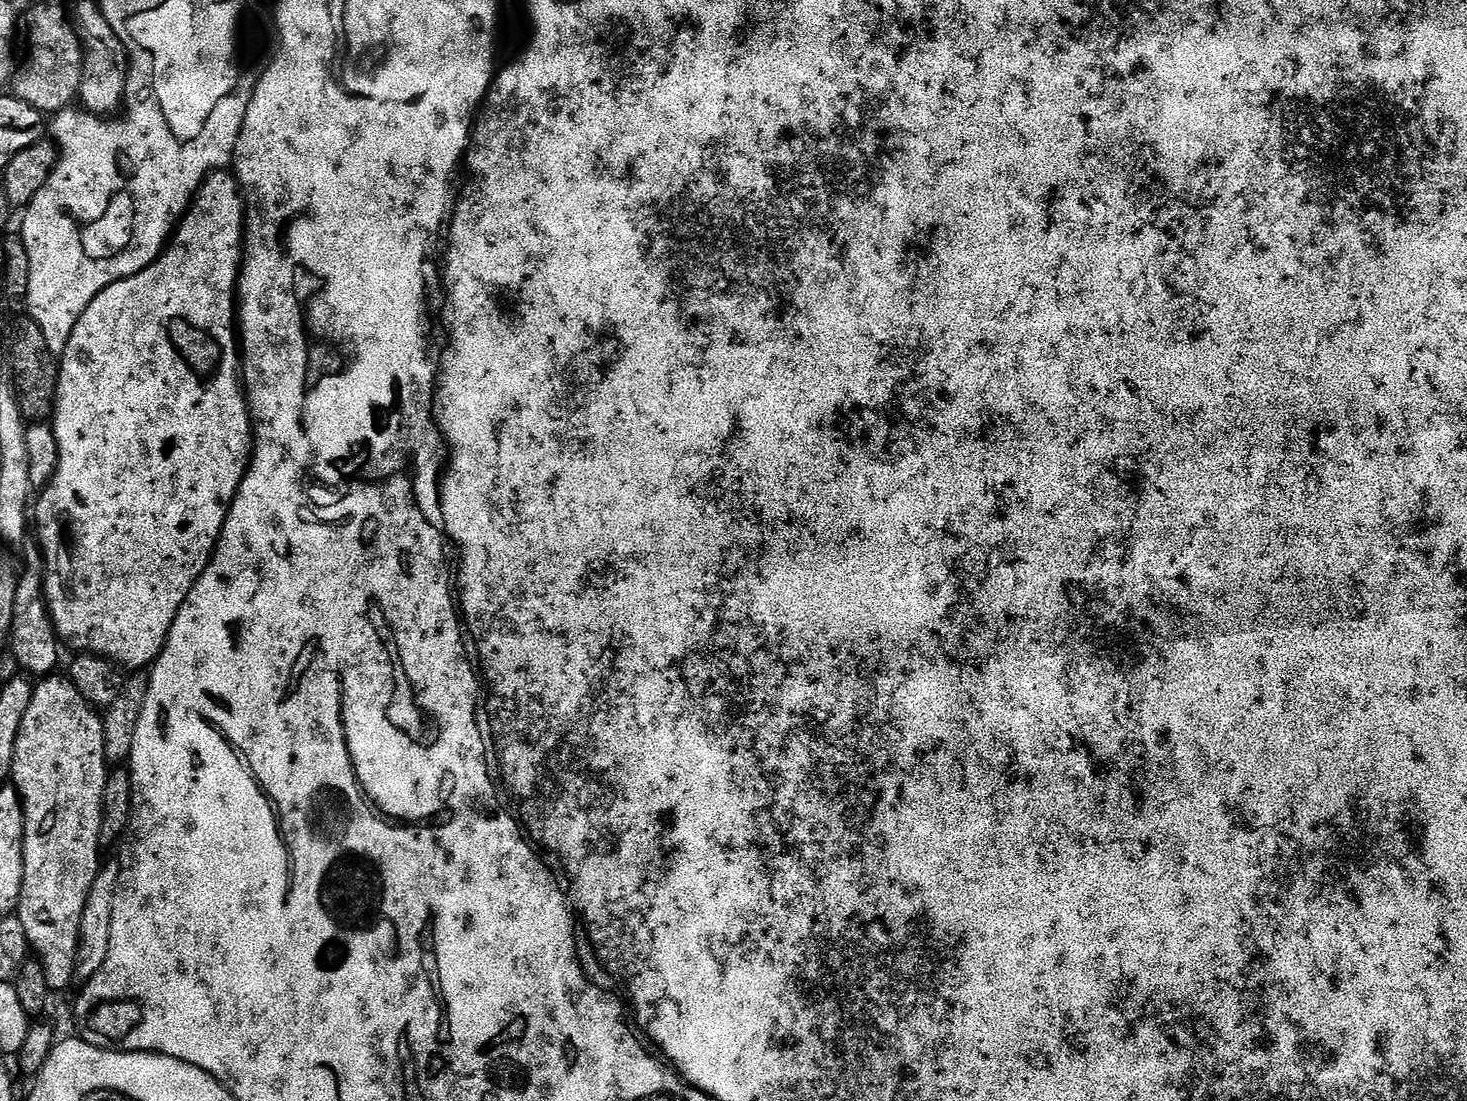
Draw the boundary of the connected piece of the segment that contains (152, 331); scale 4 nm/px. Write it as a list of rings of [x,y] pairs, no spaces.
[[[228,170],[213,172],[196,193],[155,262],[130,278],[106,286],[86,306],[58,360],[60,381],[54,413],[58,470],[34,504],[34,532],[40,535],[38,543],[44,554],[44,597],[48,599],[56,635],[67,647],[69,644],[80,654],[105,656],[128,670],[147,669],[159,658],[182,602],[186,602],[202,570],[212,561],[228,508],[252,462],[252,416],[248,413],[248,397],[242,383],[242,352],[238,347],[238,277],[244,242],[244,205],[240,181],[235,175]]]

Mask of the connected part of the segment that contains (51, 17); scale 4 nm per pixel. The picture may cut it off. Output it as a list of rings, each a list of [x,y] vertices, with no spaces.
[[[36,4],[25,16],[23,13],[22,32],[28,35],[28,49],[10,81],[11,91],[39,112],[55,114],[64,111],[77,99],[82,66],[82,50],[69,13],[60,4]]]

